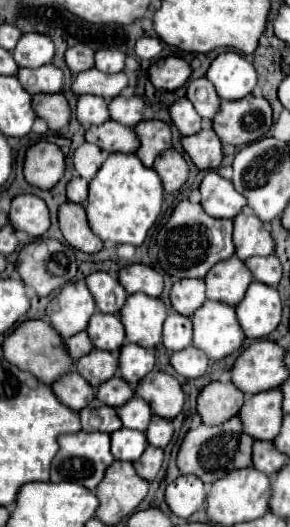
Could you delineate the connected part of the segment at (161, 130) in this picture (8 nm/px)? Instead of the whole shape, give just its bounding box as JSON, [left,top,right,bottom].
[135,120,171,168]

